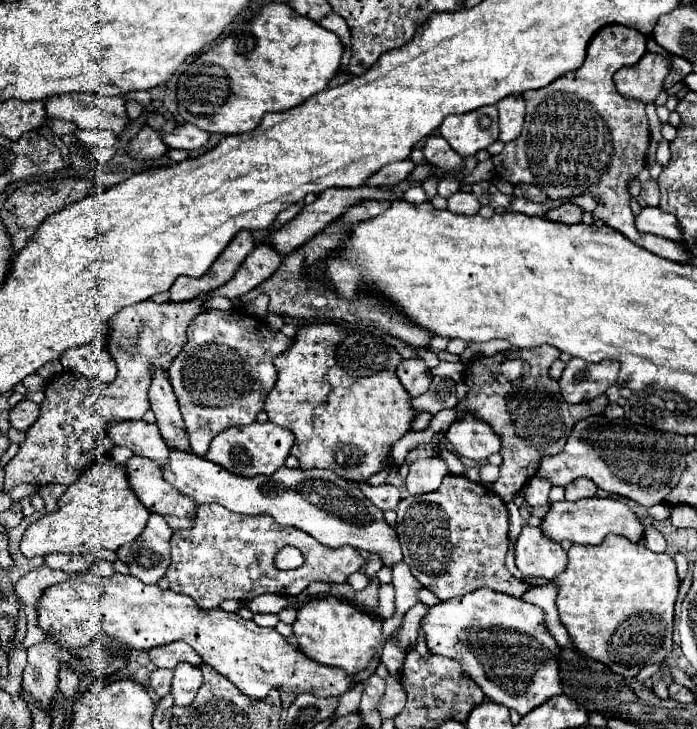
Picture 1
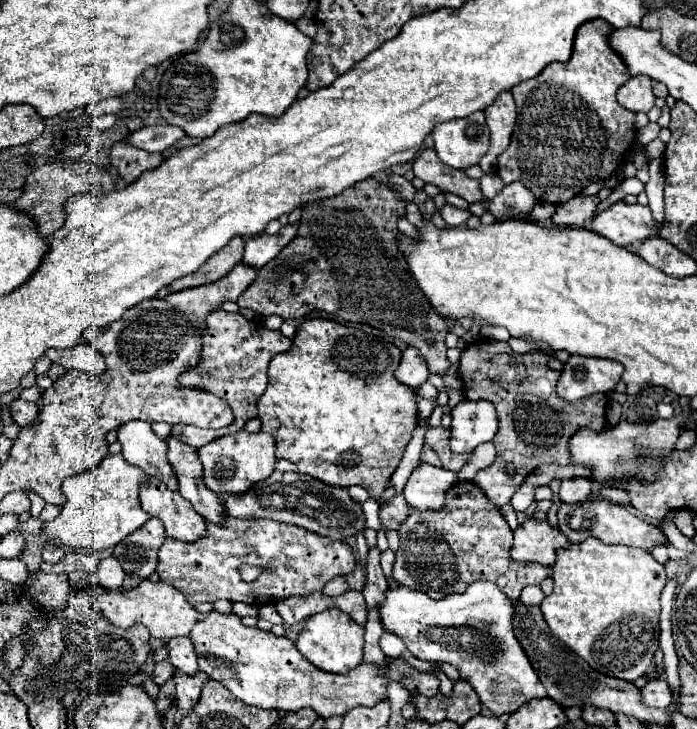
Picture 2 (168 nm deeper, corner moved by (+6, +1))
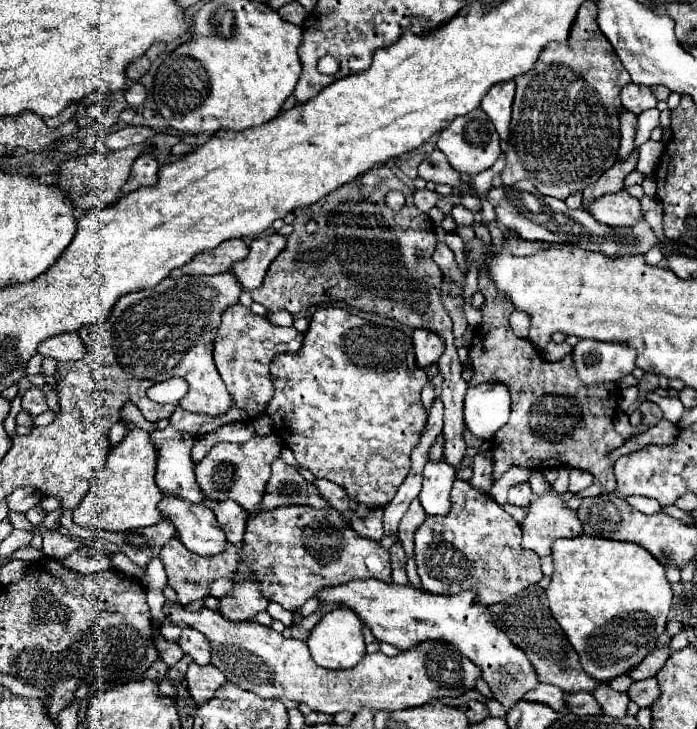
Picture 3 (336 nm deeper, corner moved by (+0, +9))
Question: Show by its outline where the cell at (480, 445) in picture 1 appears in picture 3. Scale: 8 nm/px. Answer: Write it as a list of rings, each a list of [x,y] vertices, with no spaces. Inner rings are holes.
[[[479,384],[467,390],[465,396],[465,426],[467,430],[489,442],[495,432],[509,420],[509,390],[505,384]]]

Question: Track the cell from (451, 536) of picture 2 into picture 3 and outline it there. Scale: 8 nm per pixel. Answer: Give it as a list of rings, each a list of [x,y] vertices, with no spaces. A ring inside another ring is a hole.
[[[455,480],[451,490],[451,510],[445,516],[427,516],[415,532],[415,562],[421,584],[433,594],[457,594],[461,590],[477,590],[483,604],[505,602],[519,590],[537,584],[543,578],[541,558],[521,548],[521,526],[487,494],[475,490],[469,482]]]

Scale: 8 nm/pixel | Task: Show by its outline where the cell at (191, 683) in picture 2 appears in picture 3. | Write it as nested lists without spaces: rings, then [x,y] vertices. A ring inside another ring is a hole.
[[[195,662],[189,664],[189,670],[187,670],[187,690],[191,694],[191,698],[197,702],[197,704],[203,704],[205,700],[213,698],[215,690],[219,686],[223,686],[225,676],[221,670],[217,670],[213,664],[207,664],[207,666],[197,666]]]

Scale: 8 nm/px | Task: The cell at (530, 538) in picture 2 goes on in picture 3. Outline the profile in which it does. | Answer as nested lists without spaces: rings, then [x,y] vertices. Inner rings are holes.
[[[545,494],[529,504],[529,512],[521,522],[523,548],[539,556],[551,554],[551,544],[557,538],[573,538],[583,534],[575,510],[569,510],[557,496]]]

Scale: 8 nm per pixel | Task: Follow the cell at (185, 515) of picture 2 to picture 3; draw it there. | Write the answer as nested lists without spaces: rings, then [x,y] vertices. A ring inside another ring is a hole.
[[[163,496],[159,510],[167,520],[171,520],[179,532],[179,540],[193,552],[201,556],[219,554],[227,540],[221,526],[215,520],[213,510],[203,504],[187,502],[179,496]]]

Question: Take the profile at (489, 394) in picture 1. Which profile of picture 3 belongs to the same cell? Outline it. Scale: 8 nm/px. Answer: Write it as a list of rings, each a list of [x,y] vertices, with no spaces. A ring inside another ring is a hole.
[[[487,270],[479,272],[479,292],[485,296],[485,304],[481,306],[483,322],[475,328],[473,346],[469,348],[469,364],[473,368],[473,378],[469,380],[469,386],[481,384],[481,382],[503,382],[511,392],[511,420],[495,434],[493,438],[493,480],[501,478],[509,466],[519,464],[527,468],[561,468],[561,466],[573,466],[589,470],[605,490],[615,490],[615,476],[613,476],[613,464],[607,460],[607,454],[621,446],[625,440],[615,432],[613,428],[613,416],[617,412],[617,398],[619,388],[615,384],[599,384],[599,386],[583,386],[575,374],[575,366],[571,356],[565,356],[561,362],[547,362],[535,346],[525,340],[517,338],[509,326],[511,316],[511,302],[503,298],[495,286],[491,286],[491,280],[487,278]]]

